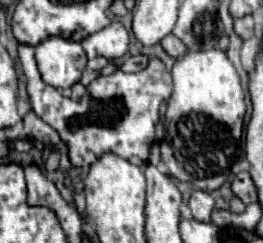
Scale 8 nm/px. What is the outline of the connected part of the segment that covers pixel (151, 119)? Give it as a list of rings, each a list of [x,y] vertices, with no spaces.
[[[18,45],[18,57],[28,79],[26,89],[32,109],[42,121],[58,131],[60,139],[68,147],[72,167],[88,169],[94,161],[100,159],[100,155],[108,151],[124,157],[126,161],[132,161],[138,167],[148,165],[150,147],[156,137],[154,131],[158,123],[158,109],[160,103],[172,93],[172,77],[164,69],[164,63],[160,59],[150,59],[148,67],[138,73],[124,73],[118,69],[108,77],[100,75],[87,87],[88,95],[74,101],[70,97],[64,97],[60,89],[54,89],[40,79],[32,45]]]

